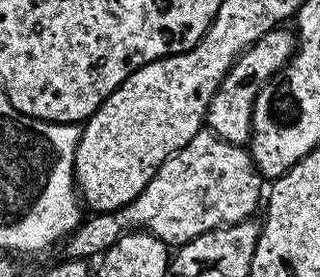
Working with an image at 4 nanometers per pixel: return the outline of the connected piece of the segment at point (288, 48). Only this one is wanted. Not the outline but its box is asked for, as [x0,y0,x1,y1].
[205,26,296,145]

